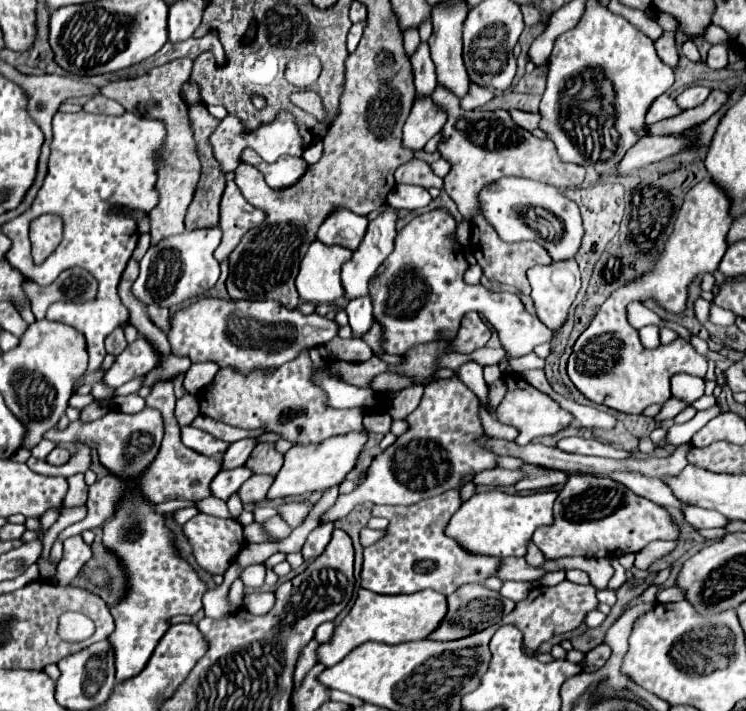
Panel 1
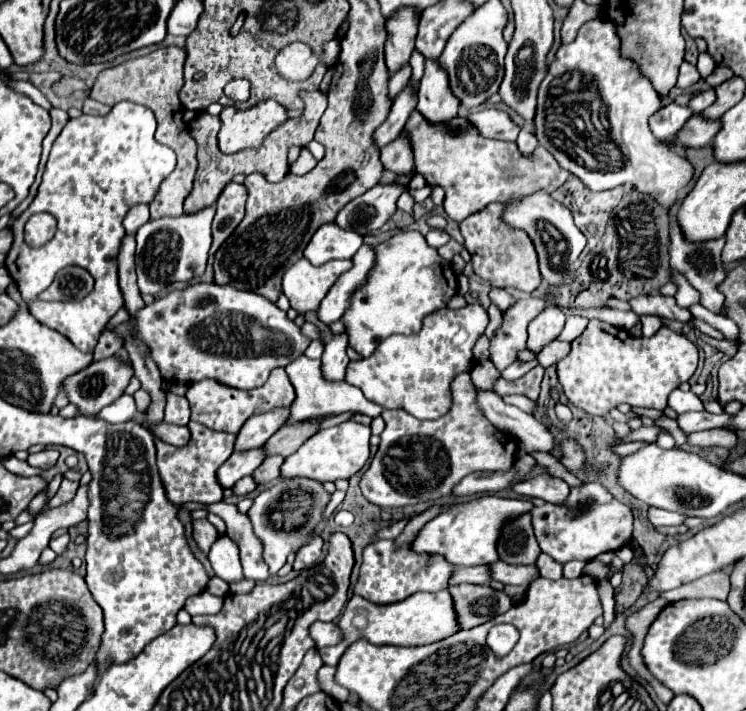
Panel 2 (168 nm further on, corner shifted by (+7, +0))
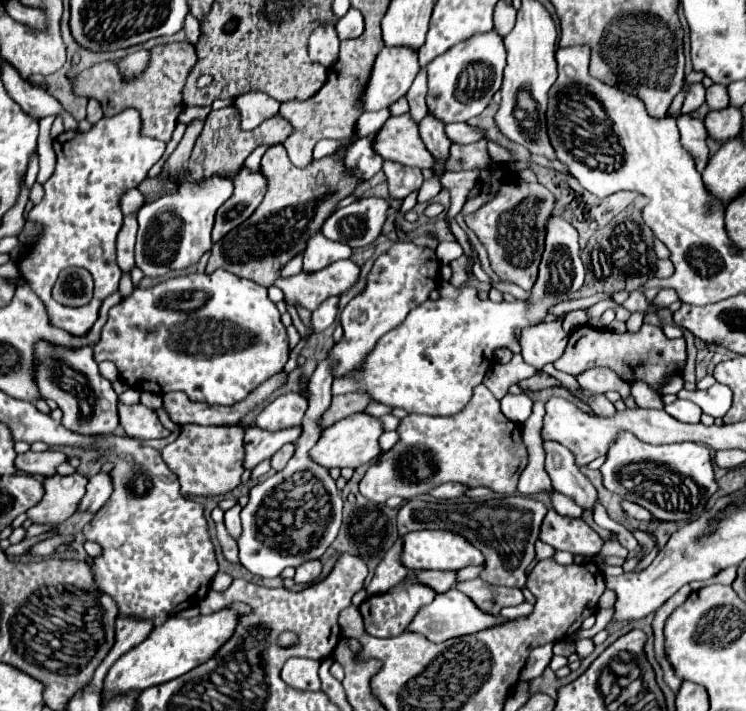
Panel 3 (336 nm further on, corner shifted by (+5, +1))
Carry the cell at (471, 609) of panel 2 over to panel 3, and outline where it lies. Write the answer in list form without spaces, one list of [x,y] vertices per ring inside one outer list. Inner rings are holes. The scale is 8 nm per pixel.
[[[482,579],[460,581],[456,585],[456,589],[462,591],[464,595],[468,595],[474,601],[474,605],[478,605],[482,611],[488,611],[490,615],[500,615],[502,607],[518,605],[524,601],[524,595],[520,589],[490,585]]]

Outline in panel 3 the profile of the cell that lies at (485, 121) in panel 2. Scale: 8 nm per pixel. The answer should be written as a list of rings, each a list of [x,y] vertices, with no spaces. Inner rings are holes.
[[[450,123],[446,125],[446,135],[450,137],[452,143],[474,143],[484,137],[484,131],[468,123]]]

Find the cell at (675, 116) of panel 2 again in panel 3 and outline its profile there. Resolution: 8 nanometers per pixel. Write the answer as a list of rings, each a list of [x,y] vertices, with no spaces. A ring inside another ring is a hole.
[[[678,115],[678,129],[680,129],[680,143],[682,147],[694,157],[696,161],[696,169],[704,171],[706,163],[708,163],[708,145],[706,145],[706,129],[704,123],[696,117],[690,115]]]

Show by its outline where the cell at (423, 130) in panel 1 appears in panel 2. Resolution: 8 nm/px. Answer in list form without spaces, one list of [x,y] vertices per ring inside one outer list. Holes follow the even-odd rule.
[[[400,134],[388,148],[380,150],[380,162],[384,170],[390,170],[394,174],[414,174],[414,160],[412,150],[408,148],[408,140],[404,134]]]

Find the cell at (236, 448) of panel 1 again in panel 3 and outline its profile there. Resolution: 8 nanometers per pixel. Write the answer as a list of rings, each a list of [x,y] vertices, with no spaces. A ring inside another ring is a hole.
[[[286,393],[268,403],[256,417],[256,427],[264,431],[282,431],[302,423],[308,401],[300,393]]]

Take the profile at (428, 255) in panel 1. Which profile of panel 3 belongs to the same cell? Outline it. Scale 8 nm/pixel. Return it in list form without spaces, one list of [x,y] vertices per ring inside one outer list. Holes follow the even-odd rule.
[[[396,241],[374,261],[374,267],[366,279],[366,287],[340,313],[344,337],[330,351],[330,357],[338,361],[334,369],[336,377],[360,367],[362,359],[374,349],[376,341],[384,333],[402,325],[414,307],[430,299],[430,291],[438,289],[440,283],[440,267],[442,263],[438,261],[436,251],[412,241]]]

